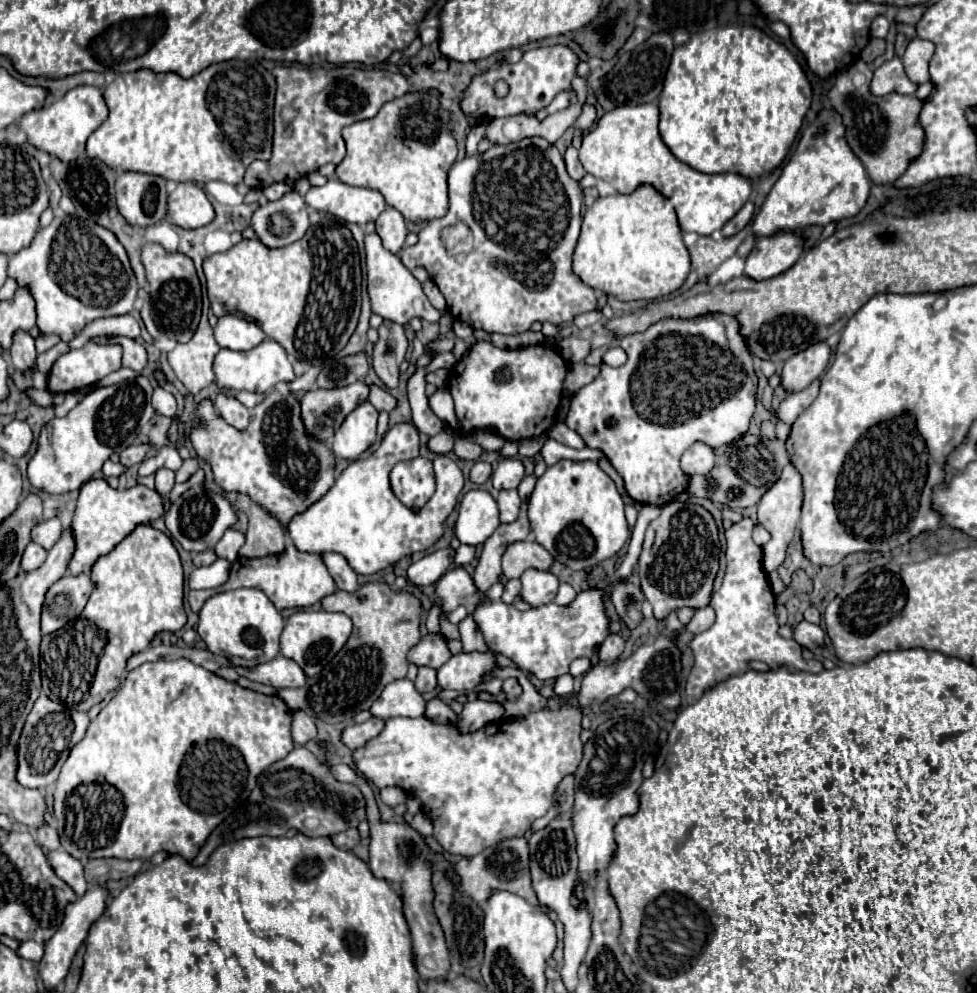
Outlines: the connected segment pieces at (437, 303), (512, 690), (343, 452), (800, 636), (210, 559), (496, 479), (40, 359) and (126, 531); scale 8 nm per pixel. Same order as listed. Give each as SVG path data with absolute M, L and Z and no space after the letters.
M432 279L423 284L423 291L434 307L447 307L444 296Z
M507 678L507 680L503 680L503 690L505 690L505 694L507 694L509 700L515 700L515 698L521 694L521 686L519 686L517 678Z
M363 402L351 412L341 428L335 432L333 452L337 458L357 460L377 438L377 416L379 412L371 402Z
M799 622L795 626L795 642L801 644L803 648L809 648L809 650L815 650L819 646L823 646L823 638L825 638L825 632L821 630L821 626L817 624L811 624L811 622Z
M207 550L207 552L199 552L199 554L193 554L193 566L209 566L217 560L217 554L213 550Z
M503 458L499 460L491 480L497 490L505 490L505 488L517 488L523 476L525 476L525 466L519 458Z
M59 342L59 344L53 346L51 350L39 354L39 356L37 356L37 370L43 372L43 374L47 374L49 368L51 368L51 364L53 364L63 352L69 352L69 346L67 346L65 342Z
M89 480L81 486L77 500L77 510L73 514L73 534L77 548L73 560L69 562L71 574L89 574L95 560L103 554L109 554L125 536L129 536L135 526L149 524L163 516L163 500L155 490L147 486L133 486L127 490L115 490L105 480Z

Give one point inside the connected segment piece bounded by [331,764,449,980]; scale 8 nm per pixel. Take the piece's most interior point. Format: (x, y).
(397, 852)

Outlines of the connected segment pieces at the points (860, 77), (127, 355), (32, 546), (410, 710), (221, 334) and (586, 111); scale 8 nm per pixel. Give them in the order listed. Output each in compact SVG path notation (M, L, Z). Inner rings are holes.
M857 60L837 74L835 86L829 92L829 102L843 116L843 122L847 126L845 132L847 142L855 156L867 168L869 178L875 184L889 184L895 182L907 170L909 162L923 152L925 132L919 124L923 100L905 94L889 94L883 98L873 96L869 92L869 82L871 82L869 64Z
M93 338L93 340L99 340L101 344L105 344L105 342L121 344L123 349L122 367L135 366L135 371L141 374L143 368L147 366L147 352L135 340L129 340L129 338Z
M29 542L29 546L23 552L23 560L21 560L21 570L35 570L39 568L47 558L47 550L41 548L35 542Z
M399 678L387 684L381 696L371 706L370 713L379 718L395 718L395 716L409 716L417 718L425 714L425 698L415 688L415 682L409 678Z
M225 314L217 320L215 340L221 348L251 350L265 340L265 334L253 320L245 320L239 314Z
M586 105L583 107L581 115L577 118L576 127L592 127L597 121L597 114L594 105Z

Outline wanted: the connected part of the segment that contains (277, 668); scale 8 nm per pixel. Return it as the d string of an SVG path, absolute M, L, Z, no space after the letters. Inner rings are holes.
M275 656L275 660L269 660L265 664L259 664L255 668L235 668L239 676L245 676L249 680L269 684L275 688L299 688L305 684L307 676L301 670L301 666L285 656Z

